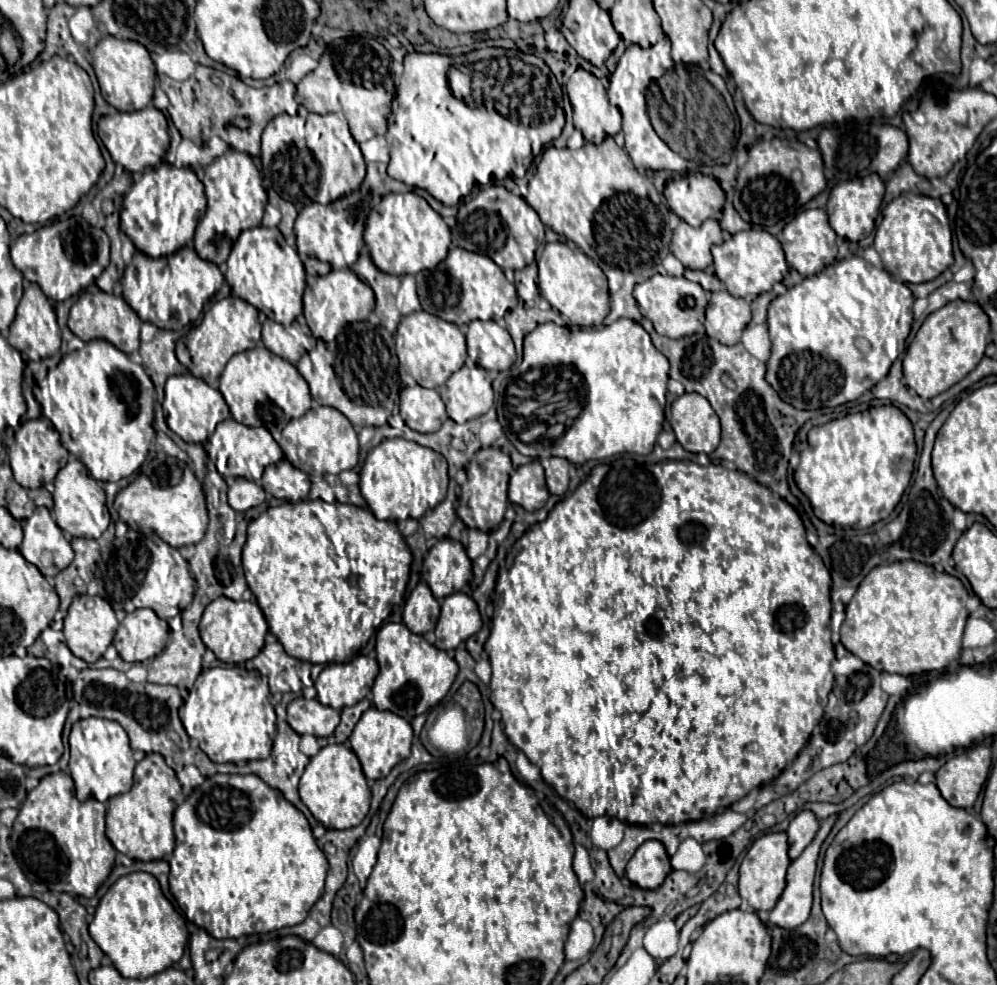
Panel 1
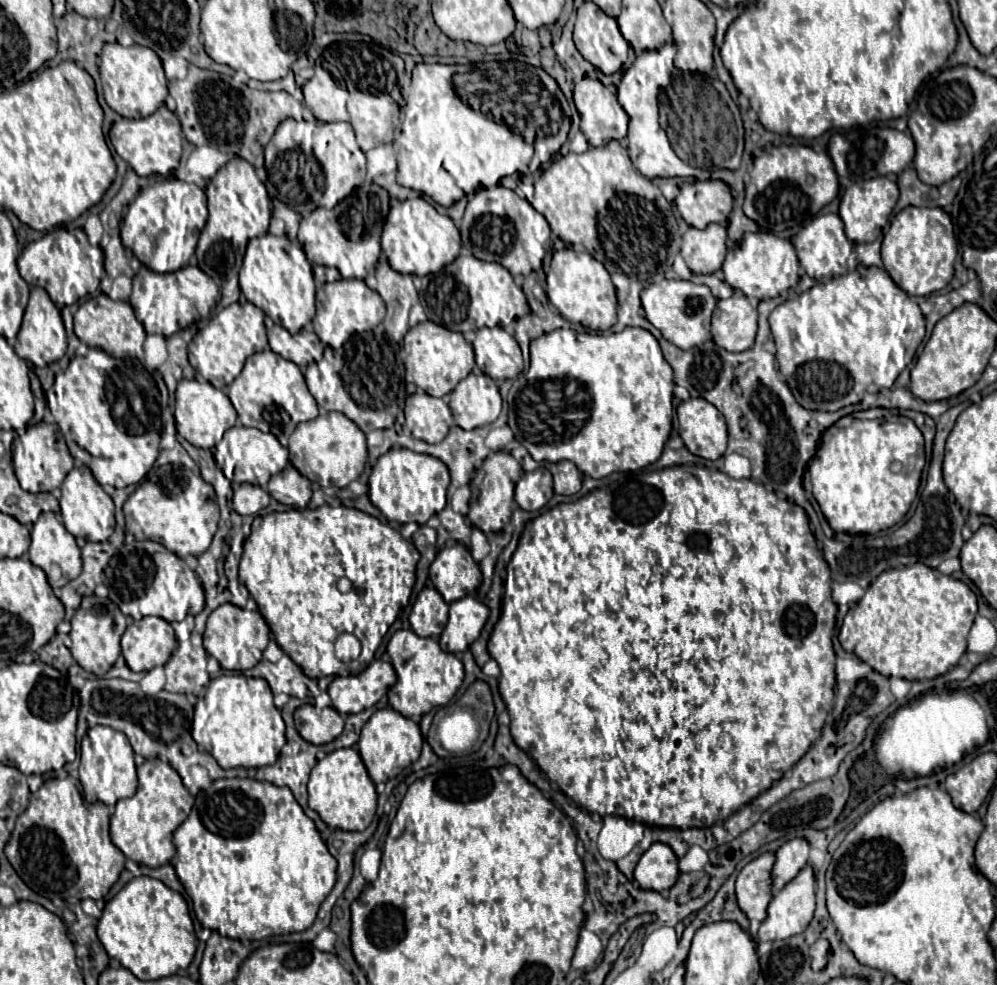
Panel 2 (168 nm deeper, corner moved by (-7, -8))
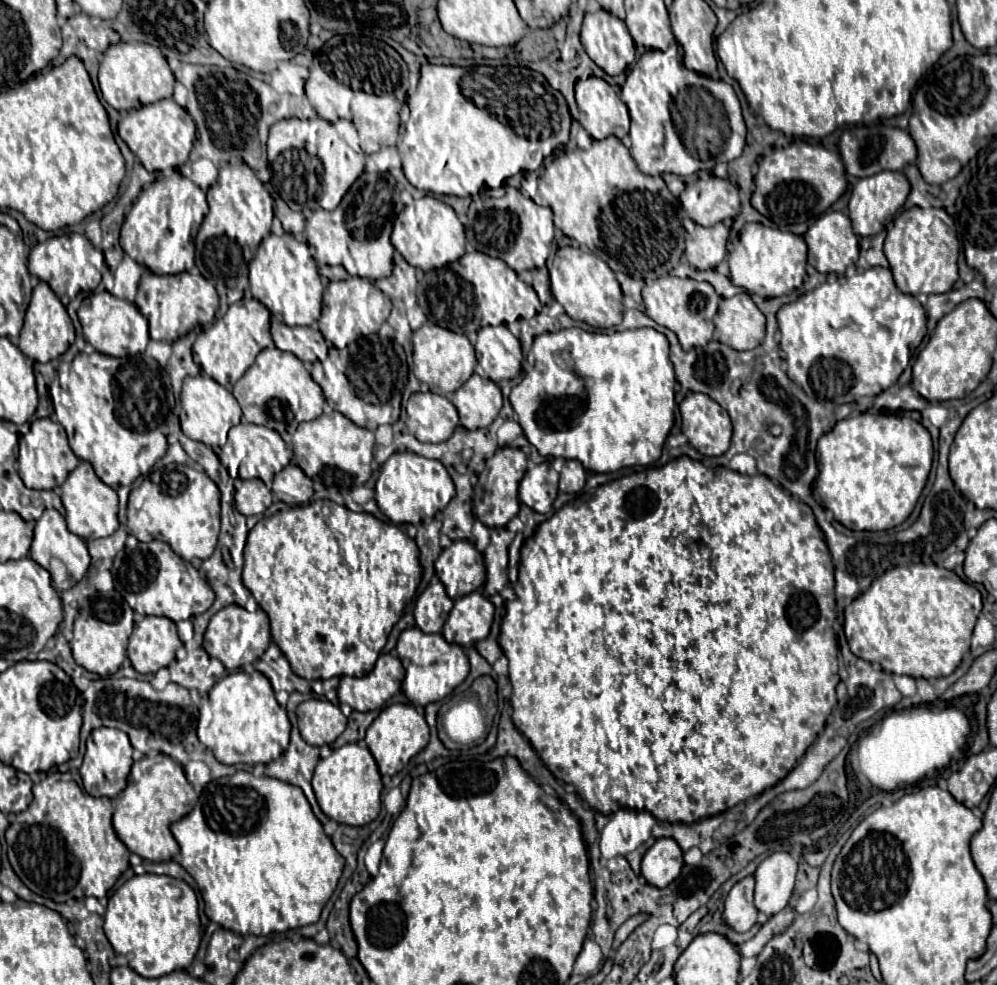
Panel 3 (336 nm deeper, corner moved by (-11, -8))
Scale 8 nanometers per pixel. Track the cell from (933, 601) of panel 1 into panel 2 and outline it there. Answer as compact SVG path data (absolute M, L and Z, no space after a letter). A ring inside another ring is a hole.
M917 562L905 569L889 569L869 585L863 599L849 609L839 643L885 677L935 679L953 669L967 651L967 633L975 615L977 597L969 585Z

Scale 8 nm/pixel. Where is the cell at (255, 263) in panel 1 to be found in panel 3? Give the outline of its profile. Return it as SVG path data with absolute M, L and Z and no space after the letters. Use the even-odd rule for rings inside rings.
M269 235L265 241L261 241L255 259L249 263L249 281L253 297L259 299L275 317L283 319L289 327L311 325L319 319L323 285L317 263L309 253L307 243L299 243L293 235Z

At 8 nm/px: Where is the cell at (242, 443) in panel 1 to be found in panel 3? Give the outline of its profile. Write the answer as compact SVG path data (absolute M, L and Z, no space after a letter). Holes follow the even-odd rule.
M239 423L232 427L219 455L221 463L231 478L244 480L259 478L265 481L265 485L271 485L273 475L279 473L285 465L289 465L291 457L293 457L293 451L285 445L285 441L281 439L281 435L275 429L251 425L251 423Z

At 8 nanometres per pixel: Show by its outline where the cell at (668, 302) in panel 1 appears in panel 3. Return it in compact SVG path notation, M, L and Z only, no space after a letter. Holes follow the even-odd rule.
M659 277L651 285L643 287L643 303L645 313L659 325L671 329L685 351L693 347L703 347L711 341L715 325L713 317L717 313L721 297L709 283L699 283L693 279L679 279L679 277Z

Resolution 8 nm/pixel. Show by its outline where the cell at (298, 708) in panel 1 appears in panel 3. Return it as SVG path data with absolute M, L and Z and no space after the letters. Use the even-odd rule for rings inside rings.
M309 699L297 707L299 731L309 745L331 745L347 727L347 717L327 699Z

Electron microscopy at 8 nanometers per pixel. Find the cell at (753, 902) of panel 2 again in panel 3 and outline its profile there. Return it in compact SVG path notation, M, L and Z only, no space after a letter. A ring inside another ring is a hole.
M745 877L729 891L721 917L737 933L745 933L757 923L759 913L753 909L753 877Z

